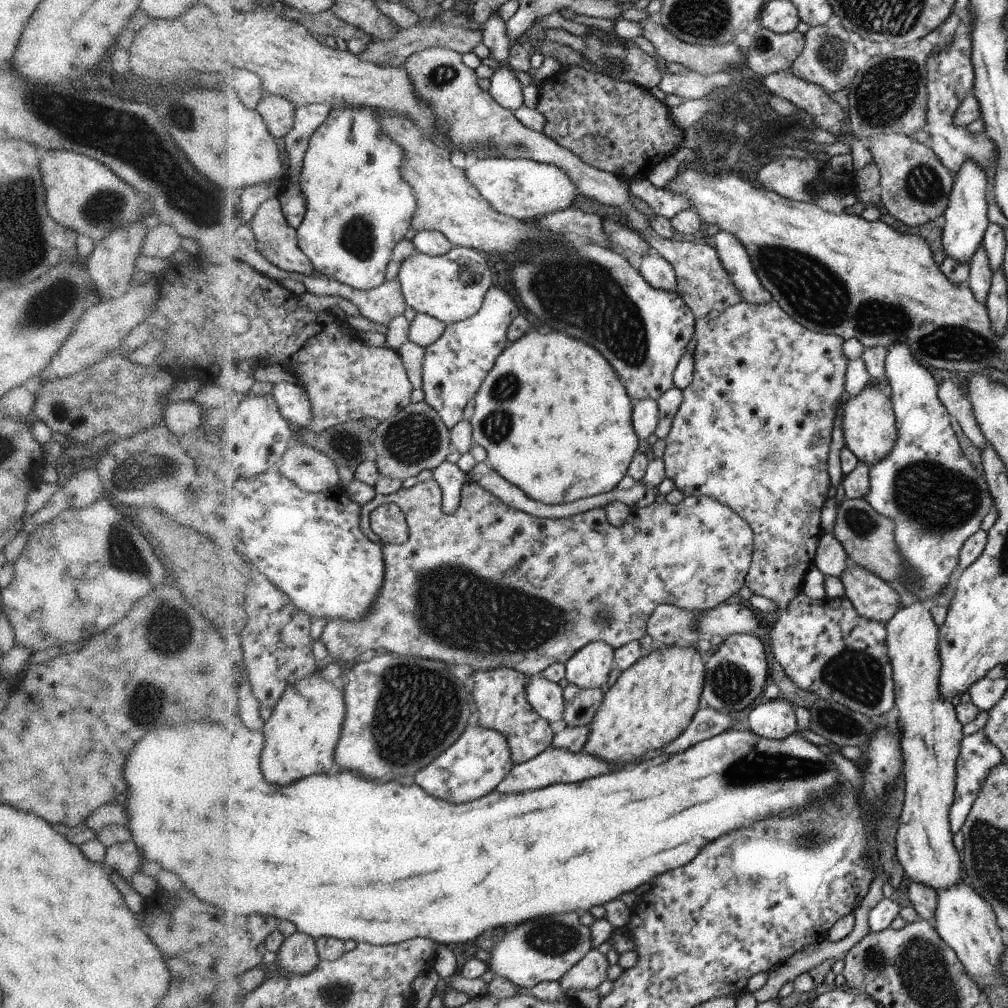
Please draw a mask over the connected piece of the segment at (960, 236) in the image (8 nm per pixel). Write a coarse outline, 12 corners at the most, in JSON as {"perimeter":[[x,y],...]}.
{"perimeter":[[966,160],[953,176],[942,246],[971,262],[987,227],[988,172]]}

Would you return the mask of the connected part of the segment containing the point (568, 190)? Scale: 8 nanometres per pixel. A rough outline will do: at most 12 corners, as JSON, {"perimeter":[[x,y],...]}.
{"perimeter":[[473,159],[468,180],[518,220],[568,210],[580,196],[556,164]]}

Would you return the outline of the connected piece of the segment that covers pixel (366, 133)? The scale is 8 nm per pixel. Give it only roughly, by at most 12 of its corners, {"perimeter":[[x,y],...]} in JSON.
{"perimeter":[[333,107],[300,184],[300,248],[374,290],[414,229],[408,150]]}

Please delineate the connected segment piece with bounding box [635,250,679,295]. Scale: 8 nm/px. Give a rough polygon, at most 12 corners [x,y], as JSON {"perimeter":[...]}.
{"perimeter":[[654,250],[635,262],[657,289],[679,294],[676,272]]}

